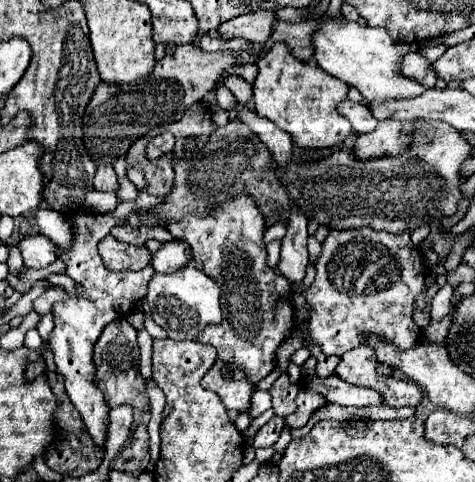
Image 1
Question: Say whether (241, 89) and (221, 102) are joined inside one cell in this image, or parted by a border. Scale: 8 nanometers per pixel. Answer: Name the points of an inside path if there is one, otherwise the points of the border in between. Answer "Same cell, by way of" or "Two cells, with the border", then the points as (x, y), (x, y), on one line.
Two cells, with the border (224, 84), (224, 86), (226, 86), (226, 88), (228, 88), (228, 90), (230, 90), (230, 92), (232, 92), (232, 94), (235, 96), (236, 103)

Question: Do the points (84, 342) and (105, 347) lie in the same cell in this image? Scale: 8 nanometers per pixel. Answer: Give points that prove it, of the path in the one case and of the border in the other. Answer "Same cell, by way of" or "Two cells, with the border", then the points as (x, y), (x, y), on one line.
Two cells, with the border (95, 373), (95, 364), (92, 360), (93, 349), (96, 342), (100, 339), (100, 334), (104, 331), (104, 328), (114, 321)

